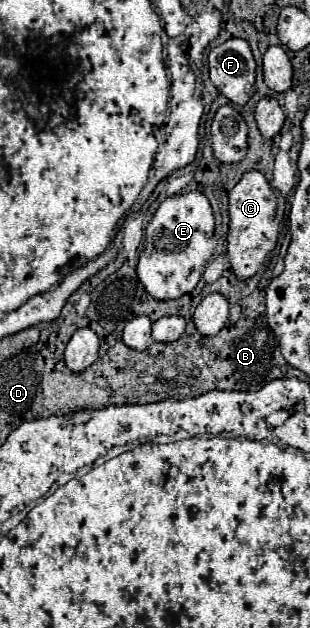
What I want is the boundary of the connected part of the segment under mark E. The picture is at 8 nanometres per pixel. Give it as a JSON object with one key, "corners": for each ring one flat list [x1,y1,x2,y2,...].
{"corners":[[192,191,186,195,168,197,160,203,152,221,146,227,144,251,138,259,138,279,144,289,160,301,180,299,190,293,200,281,208,259,214,253,214,215,210,201,200,193]]}

